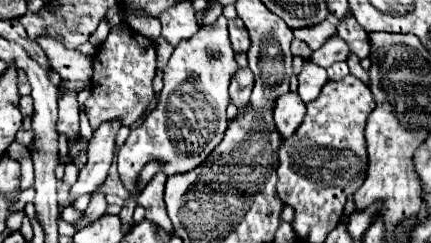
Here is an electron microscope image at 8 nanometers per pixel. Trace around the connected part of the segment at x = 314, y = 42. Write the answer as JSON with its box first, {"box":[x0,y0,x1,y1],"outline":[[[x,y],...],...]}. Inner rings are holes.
{"box":[293,17,338,51],"outline":[[[328,17],[326,21],[314,25],[314,27],[306,27],[306,29],[298,29],[294,31],[293,35],[296,39],[302,39],[304,43],[308,43],[308,47],[312,51],[320,49],[330,37],[336,35],[336,27],[338,27],[338,21],[334,21],[334,17]]]}

